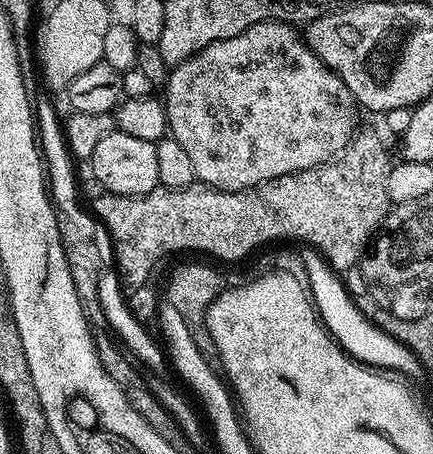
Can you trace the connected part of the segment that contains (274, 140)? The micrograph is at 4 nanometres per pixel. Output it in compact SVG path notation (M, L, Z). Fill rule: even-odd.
M264 20L243 30L243 34L235 34L235 38L223 38L223 42L211 42L211 46L199 50L193 56L188 56L185 61L170 71L169 79L163 85L163 91L165 91L163 103L168 135L175 142L179 142L179 146L183 146L183 150L187 150L191 163L195 166L197 180L202 184L208 184L211 188L216 188L219 192L247 190L256 184L267 182L271 178L279 178L283 174L302 172L308 168L318 168L320 164L327 164L329 161L337 159L348 148L349 141L353 139L355 129L358 127L356 124L359 105L351 94L347 81L339 78L337 73L331 71L314 54L308 40L294 25L285 24L281 20Z

